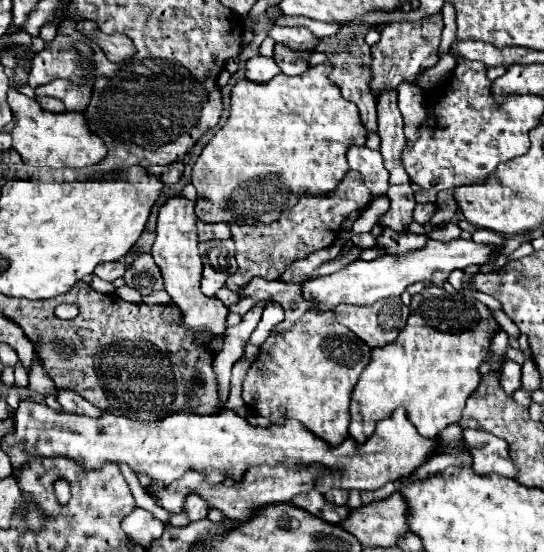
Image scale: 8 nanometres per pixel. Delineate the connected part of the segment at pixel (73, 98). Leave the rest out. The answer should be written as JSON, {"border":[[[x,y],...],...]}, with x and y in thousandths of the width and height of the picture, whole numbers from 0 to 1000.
{"border":[[[97,145],[83,156],[72,156],[64,163],[64,174],[68,178],[79,178],[79,174],[94,174],[94,178],[108,178],[123,199],[145,199],[156,196],[164,188],[164,178],[167,178],[167,152],[134,152],[134,149],[123,149],[123,145]]]}

